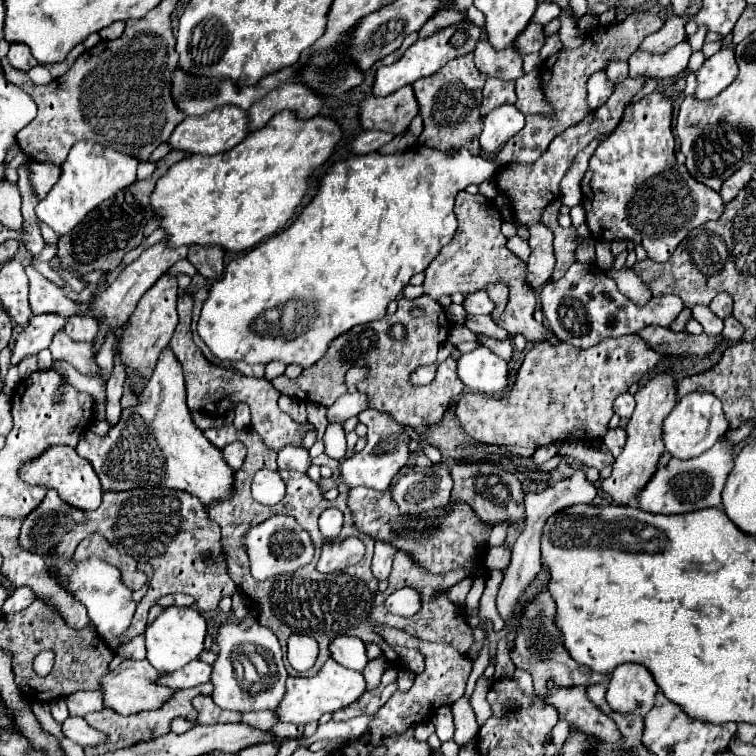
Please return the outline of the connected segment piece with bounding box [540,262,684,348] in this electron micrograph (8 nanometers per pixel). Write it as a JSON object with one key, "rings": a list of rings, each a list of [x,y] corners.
{"rings":[[[574,262],[560,280],[550,280],[540,290],[542,312],[548,320],[550,330],[562,342],[574,344],[576,348],[590,348],[606,336],[636,334],[644,326],[670,326],[672,320],[684,308],[678,296],[652,296],[648,304],[638,306],[616,288],[616,280],[606,276],[596,264]]]}

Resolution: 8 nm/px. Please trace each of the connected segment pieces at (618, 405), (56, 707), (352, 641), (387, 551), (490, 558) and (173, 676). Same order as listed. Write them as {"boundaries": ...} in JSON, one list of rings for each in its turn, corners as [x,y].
{"boundaries":[[[[630,392],[620,394],[620,396],[616,398],[616,402],[614,402],[614,412],[616,412],[620,418],[628,420],[628,418],[632,416],[632,412],[634,412],[634,396],[632,396]]],[[[56,700],[51,702],[50,710],[52,710],[52,716],[54,716],[60,724],[68,718],[68,707],[64,700]]],[[[338,636],[330,644],[330,652],[338,664],[342,664],[344,668],[356,670],[356,672],[362,672],[368,664],[366,646],[362,640],[354,638],[354,636]]],[[[376,544],[374,548],[374,560],[372,560],[372,574],[378,582],[388,580],[390,570],[392,570],[392,560],[394,560],[394,548],[390,544]]],[[[504,542],[500,546],[492,546],[486,554],[486,566],[490,570],[504,570],[510,564],[510,546]]],[[[192,660],[190,664],[186,664],[186,668],[180,668],[178,672],[166,674],[162,678],[162,684],[184,690],[184,688],[194,688],[198,684],[204,684],[210,678],[212,678],[212,666],[202,662],[202,660]]]]}

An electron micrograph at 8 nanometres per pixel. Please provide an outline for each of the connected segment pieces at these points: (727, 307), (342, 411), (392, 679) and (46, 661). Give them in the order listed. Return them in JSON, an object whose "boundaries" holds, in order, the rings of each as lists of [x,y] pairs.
{"boundaries":[[[[722,292],[722,294],[718,294],[712,302],[710,302],[710,310],[718,316],[718,318],[728,318],[728,316],[732,316],[732,306],[734,306],[734,300],[732,300],[732,296],[730,294],[726,294],[726,292]]],[[[352,390],[352,392],[346,392],[344,396],[340,396],[332,404],[332,408],[328,408],[328,420],[330,422],[346,422],[348,418],[358,416],[366,408],[368,408],[366,396],[362,396],[360,392]]],[[[388,668],[382,676],[382,684],[376,690],[366,690],[366,696],[362,696],[362,700],[356,700],[354,704],[350,704],[350,708],[334,712],[332,720],[350,720],[362,714],[378,712],[378,708],[386,704],[386,700],[396,692],[396,680],[398,680],[398,670]]],[[[42,651],[34,660],[33,669],[39,676],[46,676],[52,670],[54,654],[51,651]]]]}

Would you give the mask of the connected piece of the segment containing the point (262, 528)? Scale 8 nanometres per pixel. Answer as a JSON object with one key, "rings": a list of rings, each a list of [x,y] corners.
{"rings":[[[274,514],[264,522],[248,528],[242,536],[242,544],[250,558],[250,574],[256,580],[268,580],[278,574],[296,572],[298,568],[306,566],[314,558],[314,544],[306,530],[296,528],[296,520],[286,514]]]}

